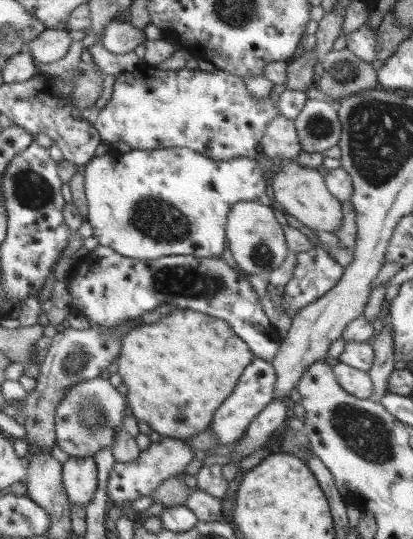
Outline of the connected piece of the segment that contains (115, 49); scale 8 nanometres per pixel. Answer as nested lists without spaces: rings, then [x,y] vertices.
[[[110,21],[105,26],[102,44],[114,54],[128,54],[145,42],[143,30],[126,21]]]

